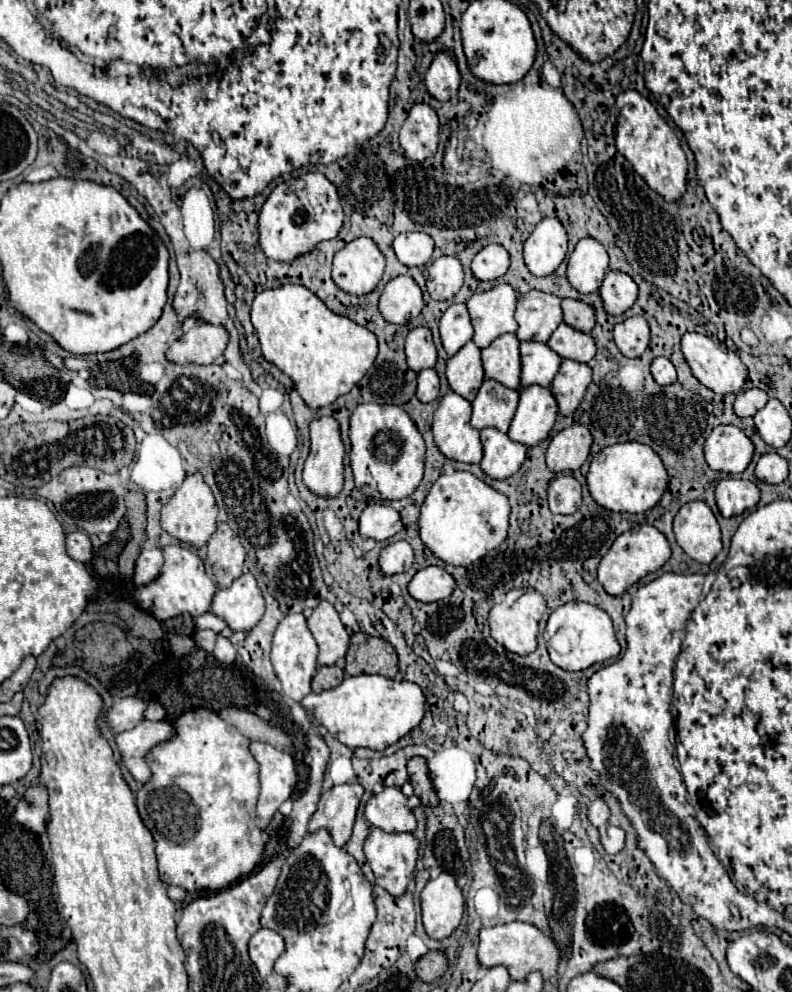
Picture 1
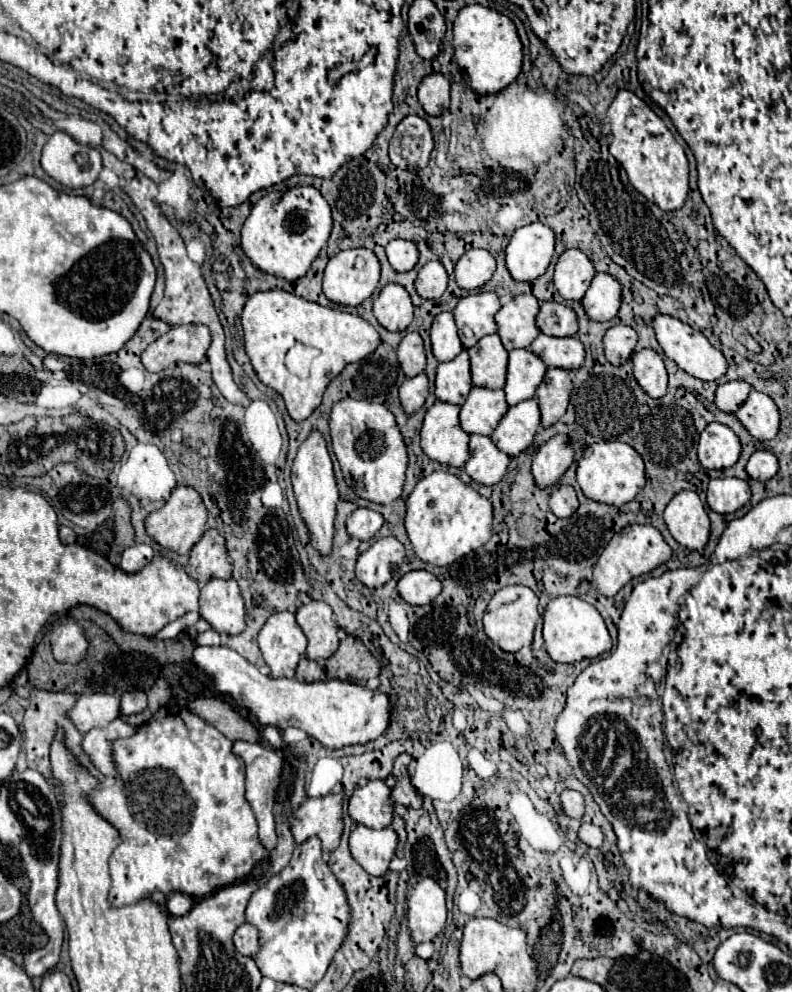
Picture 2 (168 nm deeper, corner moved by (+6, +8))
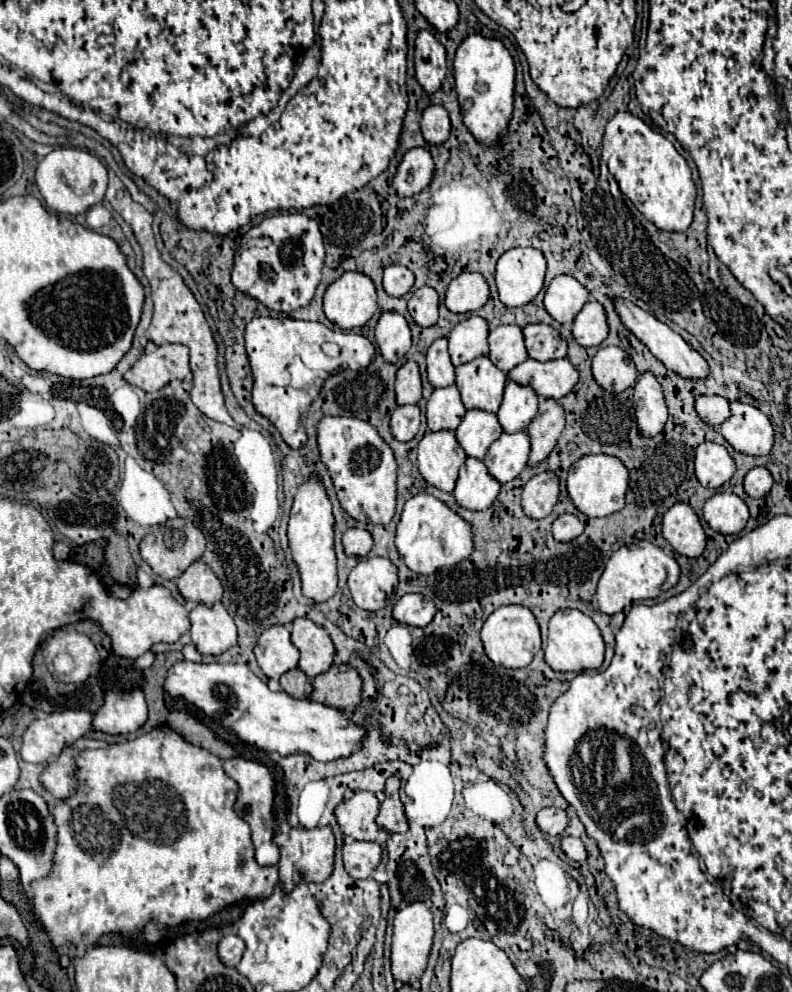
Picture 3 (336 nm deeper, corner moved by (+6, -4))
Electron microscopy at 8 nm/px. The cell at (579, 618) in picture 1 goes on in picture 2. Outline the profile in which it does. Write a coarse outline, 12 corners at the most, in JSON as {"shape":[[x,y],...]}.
{"shape":[[556,597],[544,611],[544,643],[556,663],[612,649],[598,609]]}

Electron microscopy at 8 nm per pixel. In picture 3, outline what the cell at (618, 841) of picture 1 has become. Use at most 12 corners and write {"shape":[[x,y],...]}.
{"shape":[[562,837],[560,849],[574,861],[586,859],[576,837]]}

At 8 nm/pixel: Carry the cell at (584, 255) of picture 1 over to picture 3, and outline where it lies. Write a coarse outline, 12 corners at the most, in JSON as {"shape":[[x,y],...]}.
{"shape":[[570,275],[552,279],[544,309],[558,323],[572,323],[588,291]]}

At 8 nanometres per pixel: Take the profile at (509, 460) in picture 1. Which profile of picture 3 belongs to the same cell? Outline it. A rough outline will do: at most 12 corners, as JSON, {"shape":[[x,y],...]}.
{"shape":[[468,457],[452,493],[460,507],[484,511],[500,483]]}

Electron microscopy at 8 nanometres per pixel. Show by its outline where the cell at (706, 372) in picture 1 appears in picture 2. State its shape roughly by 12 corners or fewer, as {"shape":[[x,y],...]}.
{"shape":[[668,315],[652,325],[666,357],[718,381],[726,357],[700,331]]}

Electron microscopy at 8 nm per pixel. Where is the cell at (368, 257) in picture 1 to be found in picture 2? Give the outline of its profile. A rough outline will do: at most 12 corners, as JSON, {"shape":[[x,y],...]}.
{"shape":[[340,251],[324,269],[324,293],[356,307],[380,279],[374,251]]}

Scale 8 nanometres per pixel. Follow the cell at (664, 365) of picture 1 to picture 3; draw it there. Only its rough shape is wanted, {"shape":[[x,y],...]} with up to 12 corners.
{"shape":[[654,375],[634,385],[638,433],[654,437],[664,429],[668,411]]}

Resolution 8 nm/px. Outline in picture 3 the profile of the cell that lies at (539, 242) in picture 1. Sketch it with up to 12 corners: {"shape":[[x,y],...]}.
{"shape":[[532,247],[506,251],[496,289],[506,307],[530,303],[542,289],[546,259]]}

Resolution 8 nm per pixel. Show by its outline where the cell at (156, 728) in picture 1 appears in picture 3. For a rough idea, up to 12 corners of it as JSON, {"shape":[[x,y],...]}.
{"shape":[[78,739],[66,745],[40,775],[56,799],[68,799],[76,781],[72,759],[84,749],[106,747],[104,741]]}

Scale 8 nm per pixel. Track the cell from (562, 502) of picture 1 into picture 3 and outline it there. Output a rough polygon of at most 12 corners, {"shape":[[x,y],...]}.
{"shape":[[560,515],[552,525],[554,539],[574,541],[584,525],[576,515]]}

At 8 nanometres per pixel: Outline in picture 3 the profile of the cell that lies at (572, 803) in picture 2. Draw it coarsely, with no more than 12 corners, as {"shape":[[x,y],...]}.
{"shape":[[562,809],[538,811],[536,825],[546,835],[562,835],[568,817]]}

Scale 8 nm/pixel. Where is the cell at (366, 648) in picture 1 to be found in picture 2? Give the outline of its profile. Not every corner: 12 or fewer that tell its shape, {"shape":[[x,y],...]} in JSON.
{"shape":[[354,635],[326,661],[330,679],[364,685],[380,675],[378,659]]}

